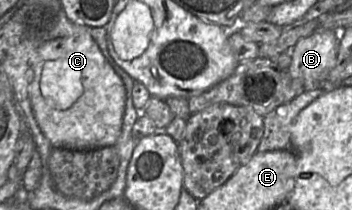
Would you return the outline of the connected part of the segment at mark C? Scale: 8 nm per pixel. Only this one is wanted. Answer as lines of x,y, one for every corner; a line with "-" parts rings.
89,34
40,41
31,57
32,77
28,96
36,122
52,147
87,151
114,146
121,134
126,91
121,78
109,65

